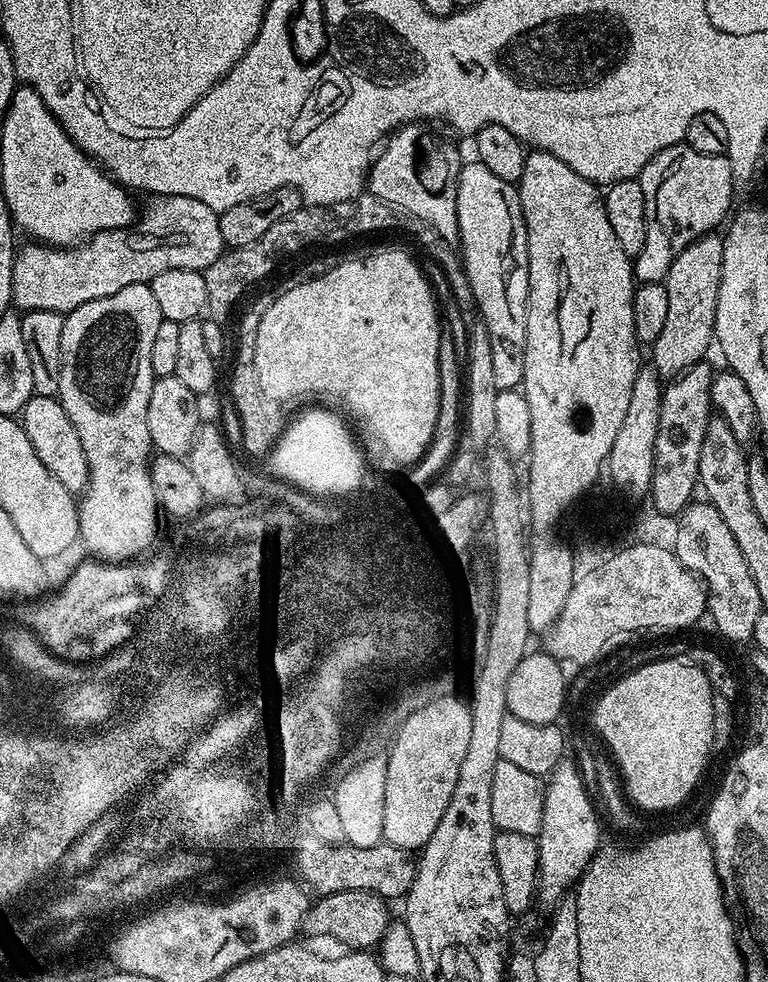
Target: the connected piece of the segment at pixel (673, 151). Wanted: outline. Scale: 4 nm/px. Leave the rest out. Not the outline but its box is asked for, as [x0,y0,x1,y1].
[634,142,734,284]

